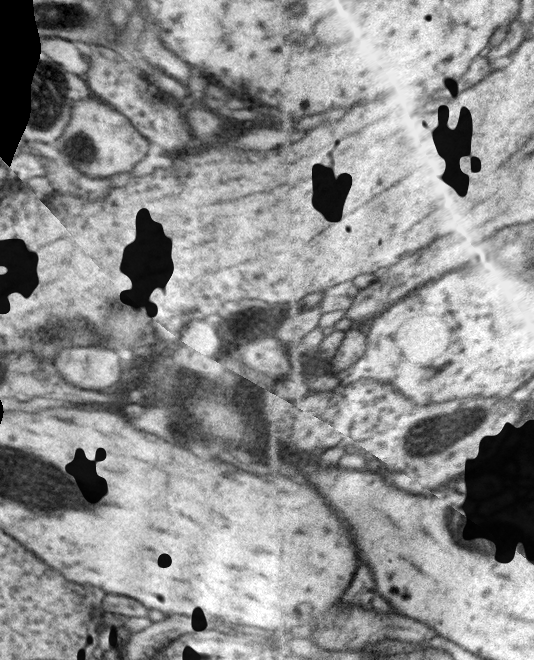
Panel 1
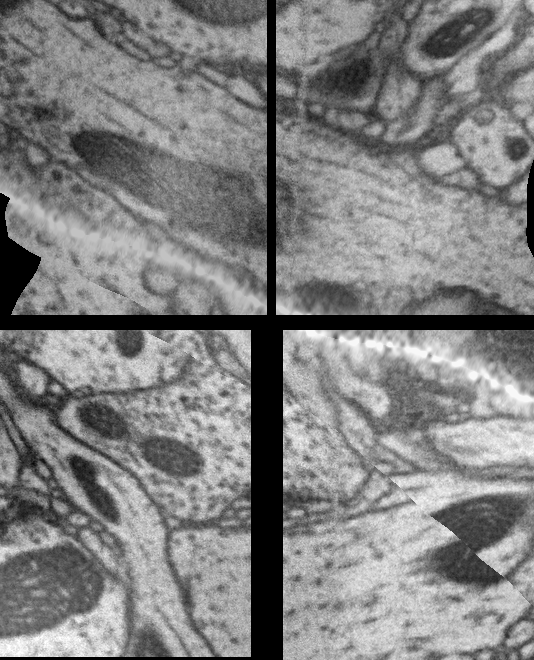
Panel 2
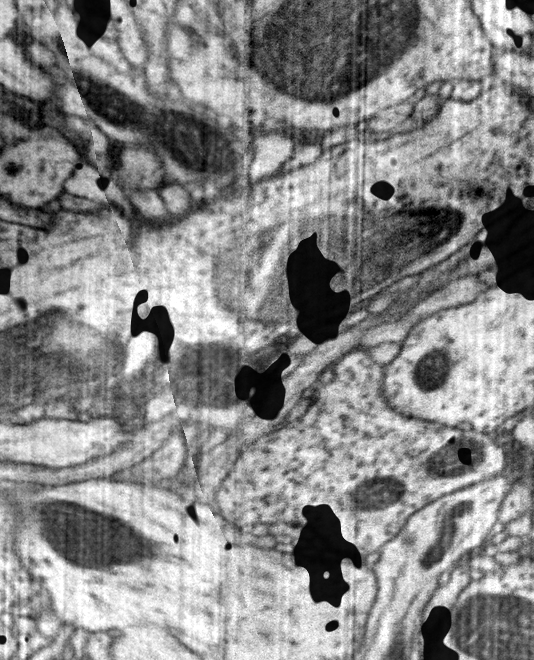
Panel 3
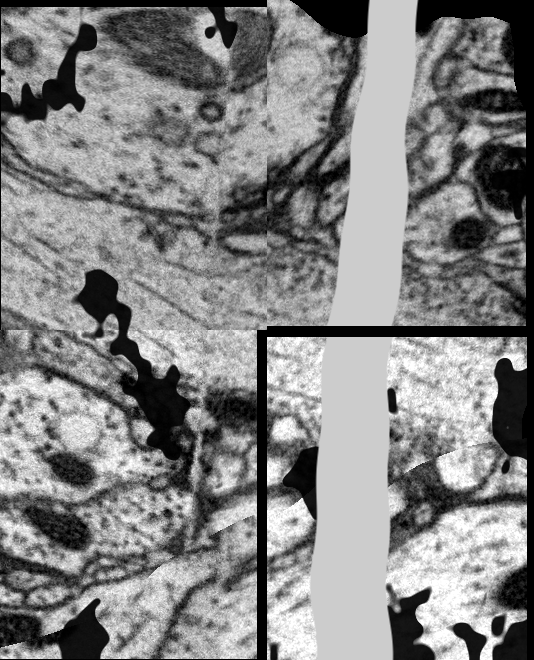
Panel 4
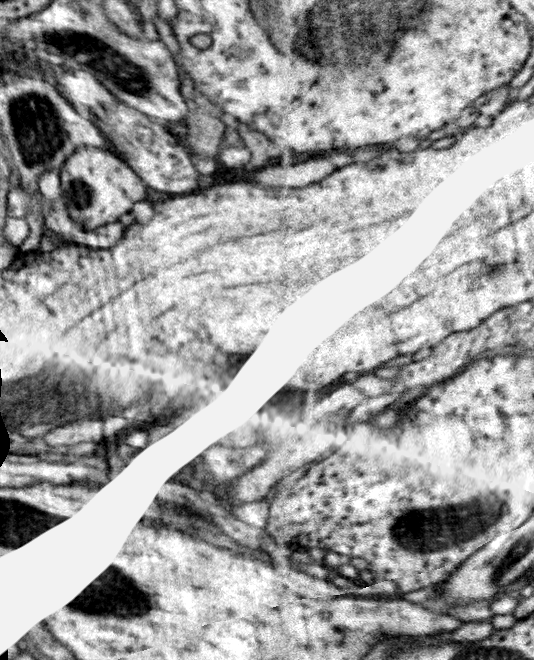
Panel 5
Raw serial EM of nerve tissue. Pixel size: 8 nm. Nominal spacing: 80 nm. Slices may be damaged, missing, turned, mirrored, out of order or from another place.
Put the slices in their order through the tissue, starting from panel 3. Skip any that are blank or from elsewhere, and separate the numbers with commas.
3, 2, 5, 1, 4

